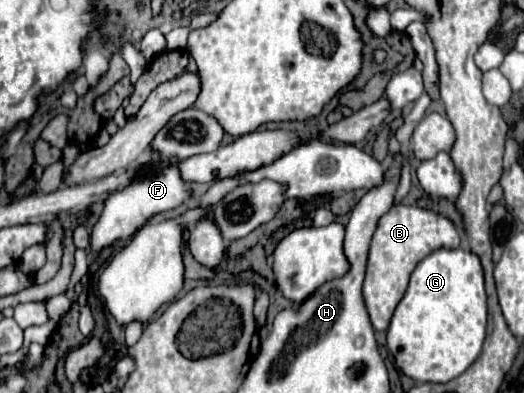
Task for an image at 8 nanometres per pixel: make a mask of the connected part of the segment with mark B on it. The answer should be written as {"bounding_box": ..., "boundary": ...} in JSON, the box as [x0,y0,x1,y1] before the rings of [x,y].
{"bounding_box":[364,204,460,330],"boundary":[[[394,204],[380,218],[372,238],[366,280],[364,280],[364,302],[374,330],[388,330],[394,308],[402,300],[410,274],[416,268],[416,264],[438,248],[454,248],[454,246],[460,246],[460,234],[456,232],[454,224],[448,218],[434,214],[432,210]]]}

